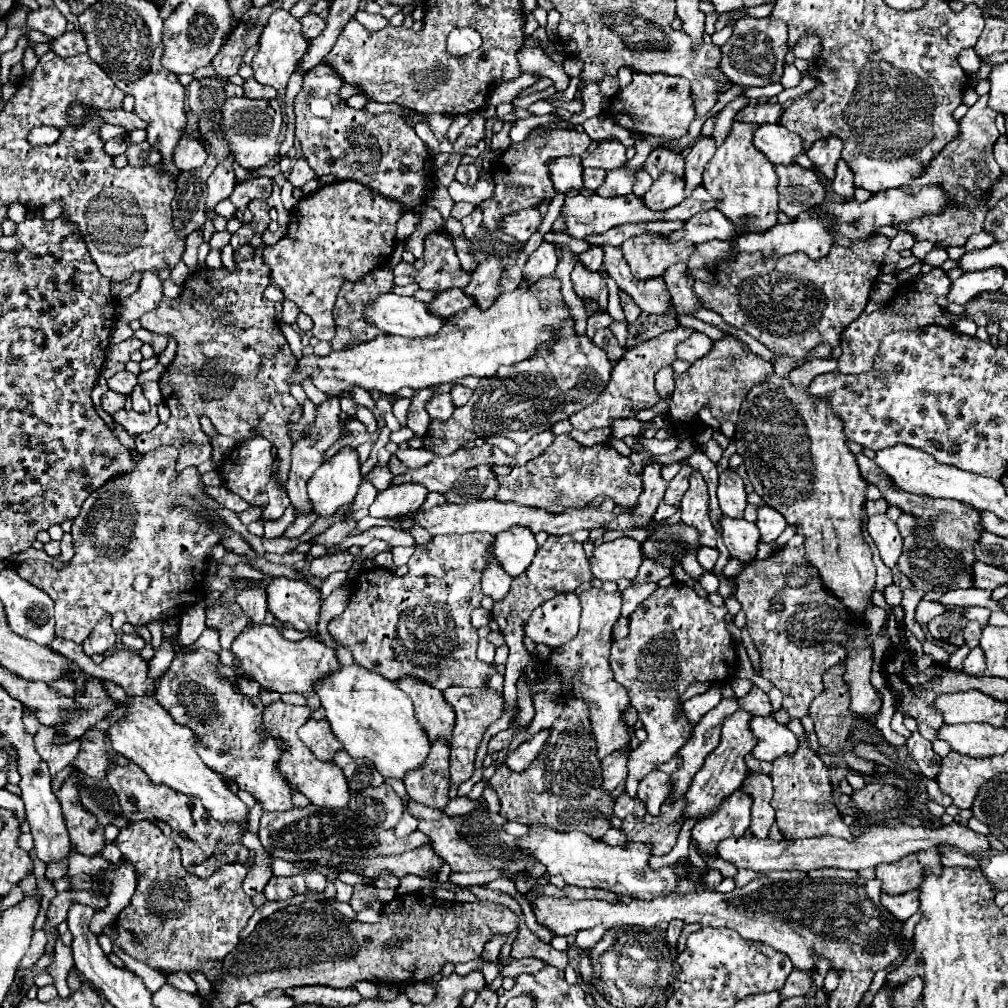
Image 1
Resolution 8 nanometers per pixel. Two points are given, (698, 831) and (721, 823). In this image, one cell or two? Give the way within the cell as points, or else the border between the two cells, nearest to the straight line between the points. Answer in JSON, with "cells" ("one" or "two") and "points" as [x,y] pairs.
{"cells":"one","points":[[709,827]]}

